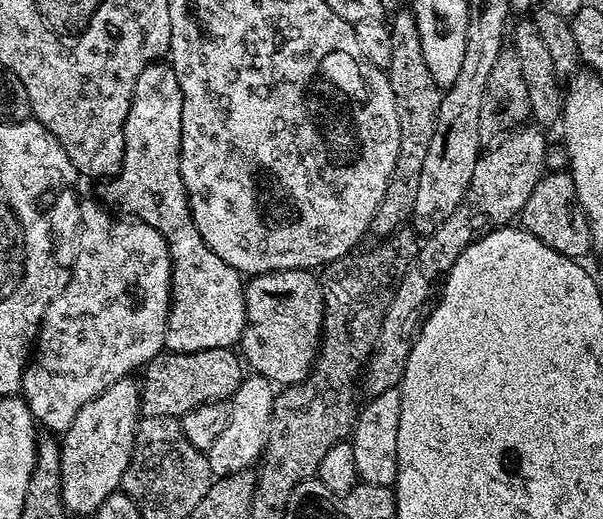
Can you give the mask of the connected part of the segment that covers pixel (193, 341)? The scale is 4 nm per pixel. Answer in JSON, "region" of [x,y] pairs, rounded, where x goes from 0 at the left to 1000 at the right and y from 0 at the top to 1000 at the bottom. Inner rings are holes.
{"region":[[[274,118],[247,121],[231,141],[217,187],[217,210],[204,249],[204,310],[194,335],[172,355],[176,401],[192,403],[231,430],[250,434],[277,464],[284,495],[284,582],[280,632],[274,644],[275,671],[290,680],[327,680],[337,672],[391,671],[406,632],[406,545],[398,522],[383,518],[370,495],[350,487],[343,464],[330,457],[323,426],[308,408],[313,382],[297,326],[300,308],[300,235],[303,233],[303,179],[290,133]]]}

